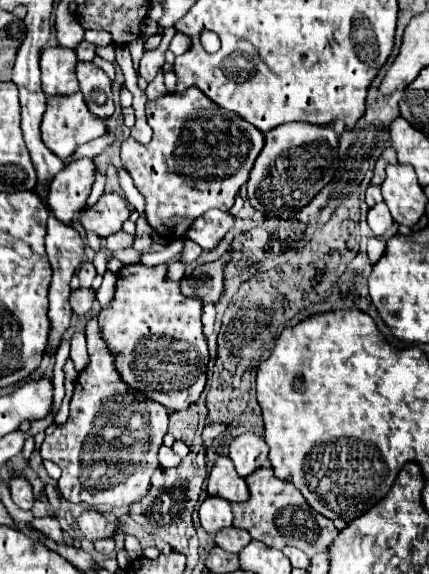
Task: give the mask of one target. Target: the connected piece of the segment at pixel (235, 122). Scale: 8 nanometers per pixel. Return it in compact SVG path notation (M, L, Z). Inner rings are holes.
M189 88L183 94L167 94L159 100L147 102L147 122L153 128L153 140L141 146L133 138L127 138L121 144L121 160L131 174L135 188L145 198L145 216L149 224L167 241L183 238L189 226L209 208L233 206L239 188L249 180L253 162L265 144L265 134L237 114L215 106L199 88Z

